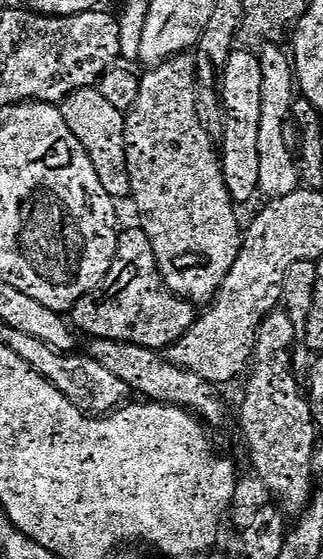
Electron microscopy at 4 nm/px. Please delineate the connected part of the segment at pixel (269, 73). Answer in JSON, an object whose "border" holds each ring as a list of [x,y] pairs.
{"border":[[[274,44],[260,47],[258,57],[262,64],[262,121],[258,124],[258,176],[260,194],[271,200],[290,196],[290,192],[302,186],[293,151],[288,151],[288,142],[284,139],[284,125],[287,127],[292,117],[292,99],[297,97],[298,83],[294,62],[289,54],[280,51]]]}

